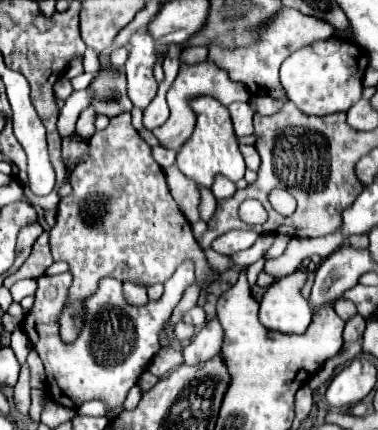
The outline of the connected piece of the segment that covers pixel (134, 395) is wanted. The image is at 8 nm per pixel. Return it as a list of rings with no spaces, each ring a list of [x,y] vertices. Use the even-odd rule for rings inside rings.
[[[135,385],[132,387],[132,390],[128,392],[126,400],[124,400],[124,410],[134,410],[134,408],[138,406],[140,398],[142,398],[142,388],[140,388],[139,385]]]

